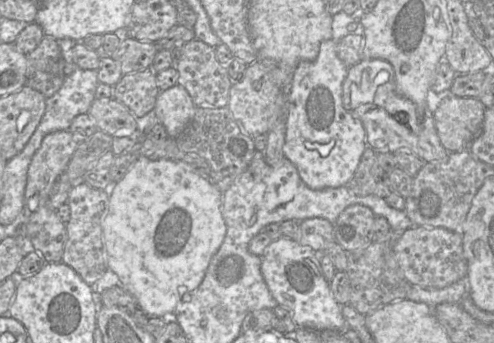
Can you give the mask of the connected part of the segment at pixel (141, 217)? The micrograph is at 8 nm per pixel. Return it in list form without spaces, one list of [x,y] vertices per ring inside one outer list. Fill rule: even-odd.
[[[138,156],[123,178],[111,185],[108,195],[109,204],[101,221],[107,267],[117,275],[121,286],[136,299],[138,307],[143,312],[149,316],[161,318],[166,323],[169,321],[168,317],[173,316],[173,312],[183,295],[194,291],[202,282],[211,258],[216,254],[225,238],[227,229],[222,214],[223,193],[183,162],[168,159],[151,160],[145,156]]]

